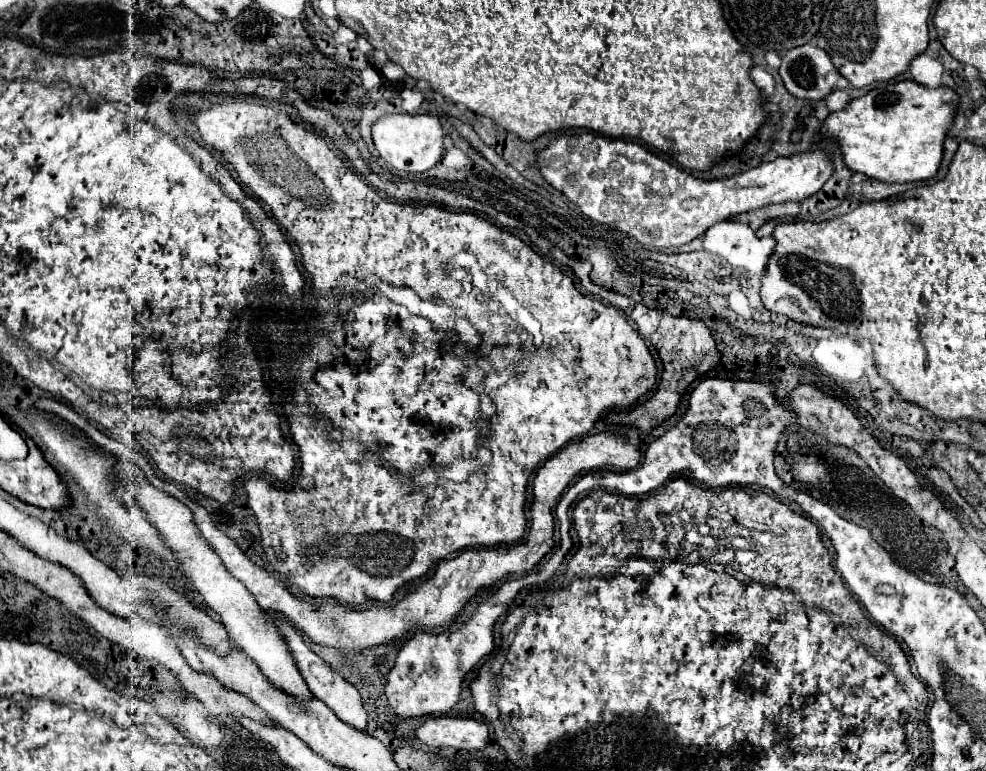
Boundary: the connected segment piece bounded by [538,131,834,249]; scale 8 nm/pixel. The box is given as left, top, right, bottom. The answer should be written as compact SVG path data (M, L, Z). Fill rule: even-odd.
M588 131L562 135L538 155L542 177L562 191L588 219L614 225L648 249L668 249L690 243L712 225L772 203L802 201L816 193L834 173L834 161L824 149L776 157L746 173L704 181L654 155L640 143L592 135Z

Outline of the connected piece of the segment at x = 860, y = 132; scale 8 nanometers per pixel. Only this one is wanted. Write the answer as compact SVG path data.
M898 81L872 89L868 95L860 99L852 99L852 103L828 115L822 125L822 133L832 135L842 153L846 165L856 173L866 173L870 179L878 179L884 183L908 183L908 181L926 181L932 179L944 157L944 141L950 125L954 123L956 111L960 105L960 95L950 87L930 89L916 81Z

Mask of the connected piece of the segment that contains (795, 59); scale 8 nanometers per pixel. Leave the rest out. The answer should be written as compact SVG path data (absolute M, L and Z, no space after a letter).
M806 43L800 45L788 53L784 53L782 57L782 65L780 65L780 77L786 85L786 89L798 97L798 99L810 99L810 101L820 101L826 95L832 93L832 89L836 87L840 75L836 73L836 65L832 65L832 59L828 57L828 53L824 53L824 49L816 49L814 43Z

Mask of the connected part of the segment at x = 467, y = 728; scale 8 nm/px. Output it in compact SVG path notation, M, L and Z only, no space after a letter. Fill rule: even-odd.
M438 715L426 719L416 737L428 747L454 747L454 749L482 749L488 743L488 725L476 719L454 715Z

